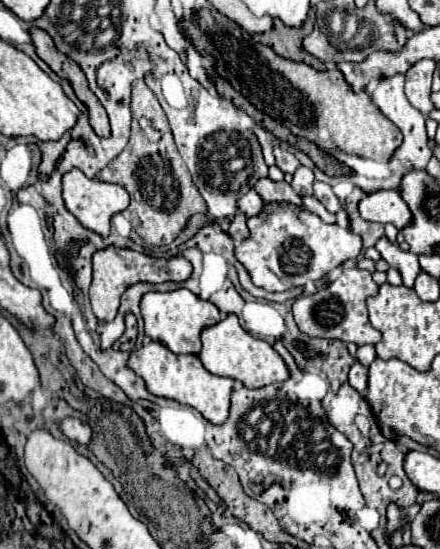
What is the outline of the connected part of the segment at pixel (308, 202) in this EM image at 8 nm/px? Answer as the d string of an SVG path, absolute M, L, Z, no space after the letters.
M303 196L302 197L303 206L316 214L316 216L320 216L326 224L334 224L336 222L336 216L334 214L330 214L322 204L320 204L320 201L318 201L315 197L311 196Z

